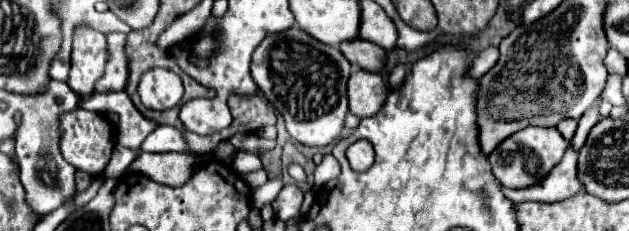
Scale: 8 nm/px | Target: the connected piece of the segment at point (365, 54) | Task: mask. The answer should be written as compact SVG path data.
M345 40L345 44L339 46L343 56L353 64L369 72L379 72L385 66L385 50L373 42L367 40Z

